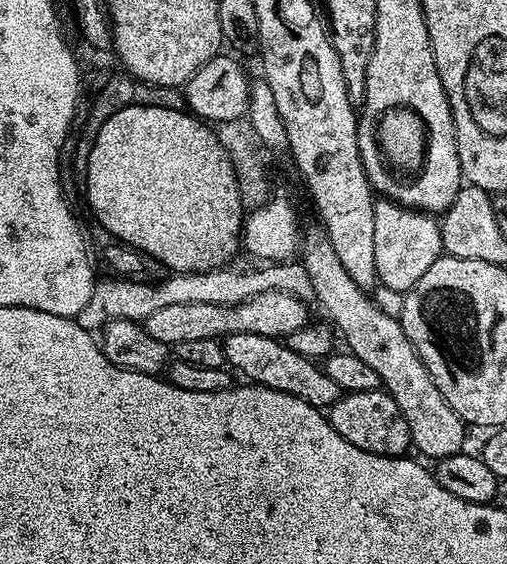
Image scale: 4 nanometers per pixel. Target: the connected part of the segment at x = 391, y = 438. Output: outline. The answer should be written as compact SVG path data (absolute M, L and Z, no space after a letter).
M381 388L343 393L337 402L328 407L328 417L332 428L336 428L348 444L356 444L356 448L364 448L364 452L385 458L401 458L411 449L408 420L404 420L396 400L392 400L392 396Z

